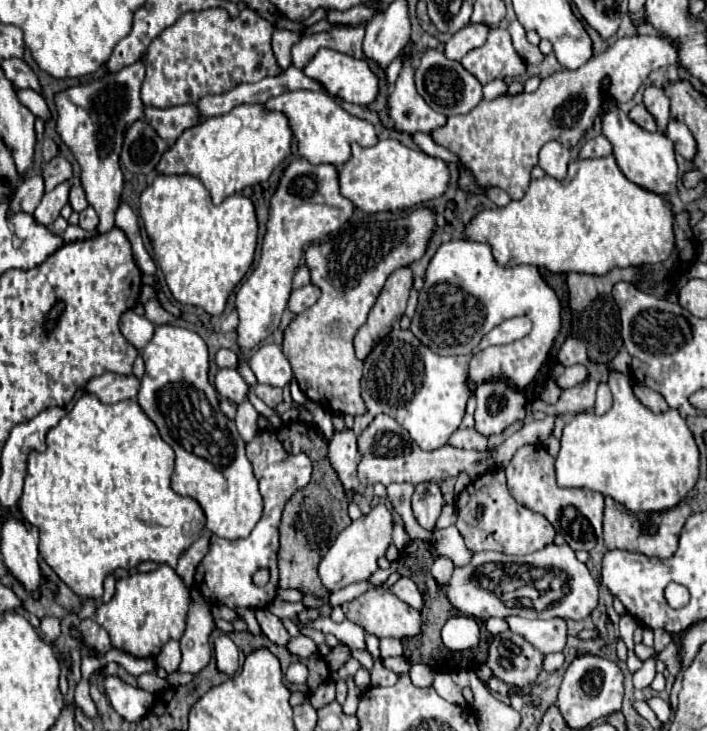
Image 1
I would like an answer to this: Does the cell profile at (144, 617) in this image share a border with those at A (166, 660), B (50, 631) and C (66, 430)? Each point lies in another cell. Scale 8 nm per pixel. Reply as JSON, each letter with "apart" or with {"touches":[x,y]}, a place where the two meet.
{"A":{"touches":[164,644]},"B":"apart","C":{"touches":[168,565]}}

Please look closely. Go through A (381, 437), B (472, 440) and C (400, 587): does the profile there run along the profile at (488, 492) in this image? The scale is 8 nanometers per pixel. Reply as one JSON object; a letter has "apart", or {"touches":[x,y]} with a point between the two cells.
{"A":{"touches":[483,473]},"B":"apart","C":"apart"}

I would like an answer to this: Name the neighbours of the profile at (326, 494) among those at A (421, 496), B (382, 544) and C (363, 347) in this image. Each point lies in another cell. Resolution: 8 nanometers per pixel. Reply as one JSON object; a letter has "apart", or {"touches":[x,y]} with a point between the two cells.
{"A":"apart","B":{"touches":[325,554]},"C":"apart"}

